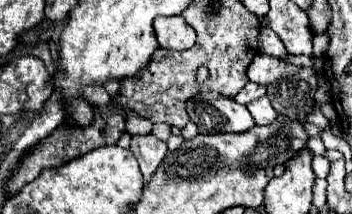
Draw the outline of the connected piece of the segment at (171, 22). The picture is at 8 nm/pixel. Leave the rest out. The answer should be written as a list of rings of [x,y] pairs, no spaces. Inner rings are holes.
[[[159,16],[153,26],[161,48],[181,52],[195,44],[195,30],[183,20],[183,16]]]

